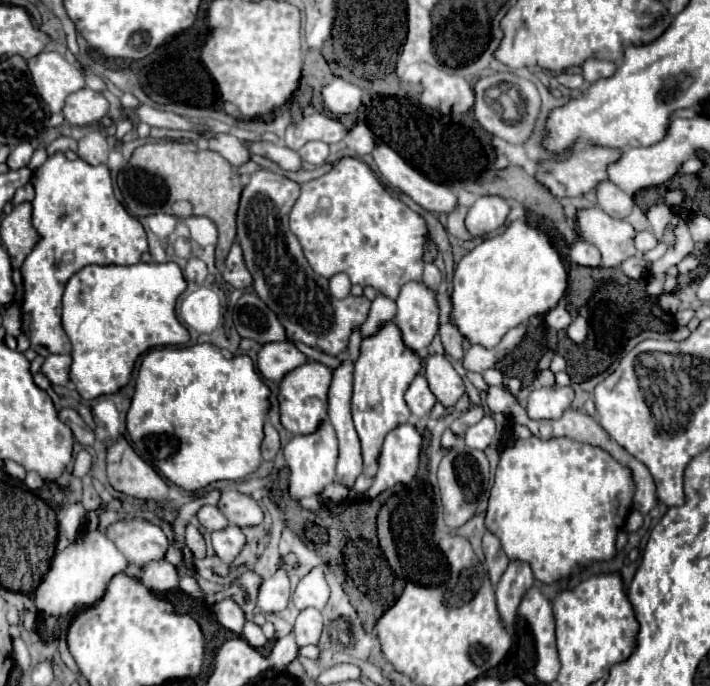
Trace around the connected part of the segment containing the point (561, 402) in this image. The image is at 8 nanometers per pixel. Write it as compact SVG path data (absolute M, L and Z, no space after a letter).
M552 385L552 387L538 387L528 397L528 417L530 419L558 419L572 403L574 389Z

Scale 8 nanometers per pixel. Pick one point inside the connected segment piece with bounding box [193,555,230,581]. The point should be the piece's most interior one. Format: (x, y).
(204, 566)

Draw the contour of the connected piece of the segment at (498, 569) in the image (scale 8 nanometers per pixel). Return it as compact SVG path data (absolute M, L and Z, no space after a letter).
M486 533L482 539L482 549L486 555L486 567L488 567L488 575L492 585L498 585L502 573L508 569L508 557L500 547L500 541L496 535Z

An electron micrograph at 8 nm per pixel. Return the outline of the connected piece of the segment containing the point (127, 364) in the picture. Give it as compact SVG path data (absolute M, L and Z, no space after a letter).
M134 263L134 265L86 265L74 273L64 289L62 327L72 343L70 381L82 399L116 393L130 381L134 361L152 347L184 345L190 335L174 315L176 299L186 289L186 281L176 263Z

